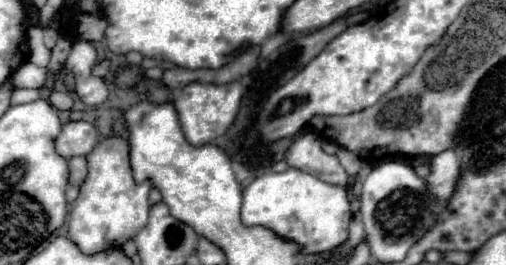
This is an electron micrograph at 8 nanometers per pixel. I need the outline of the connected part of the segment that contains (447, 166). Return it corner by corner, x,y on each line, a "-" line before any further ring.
454,150
440,152
430,158
430,174
424,178
428,192
438,198
446,200
454,194
454,178
458,178
458,156

